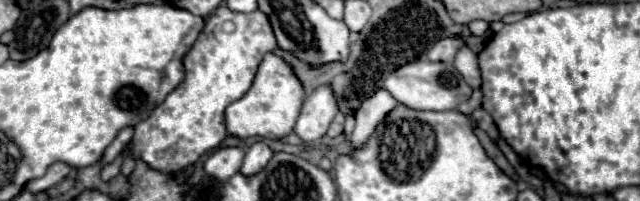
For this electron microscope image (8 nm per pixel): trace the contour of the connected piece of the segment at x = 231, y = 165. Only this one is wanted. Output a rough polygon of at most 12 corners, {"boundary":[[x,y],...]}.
{"boundary":[[217,148],[205,172],[219,182],[239,172],[245,150]]}

